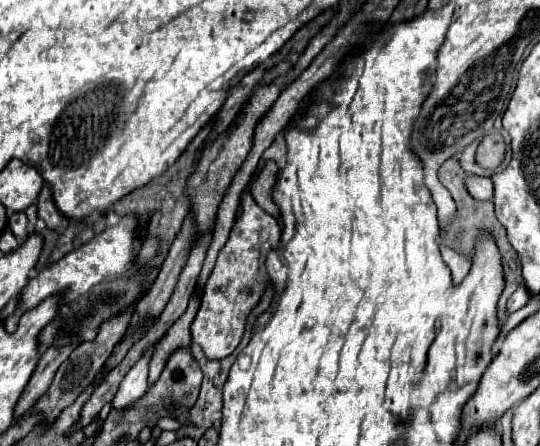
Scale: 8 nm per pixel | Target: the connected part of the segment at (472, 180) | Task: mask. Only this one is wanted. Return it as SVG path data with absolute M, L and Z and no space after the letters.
M468 176L466 188L476 200L492 200L492 180L490 178Z

